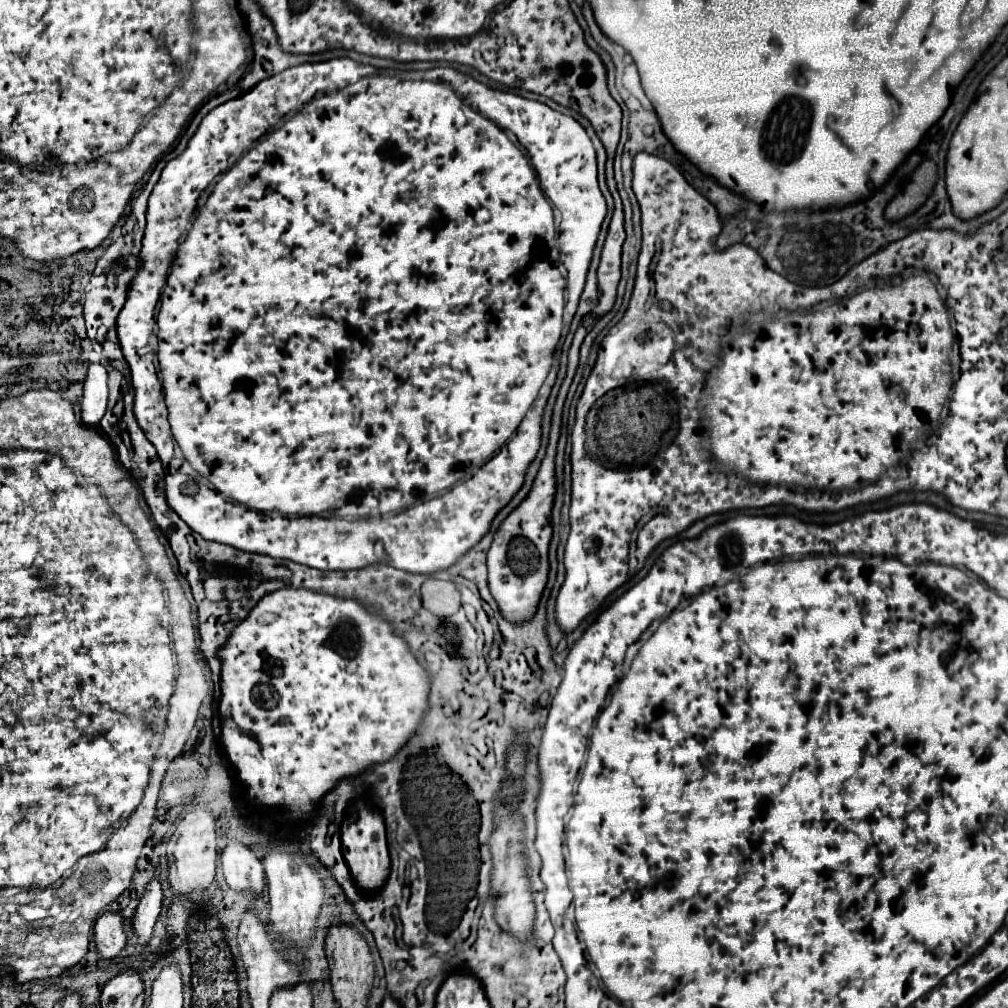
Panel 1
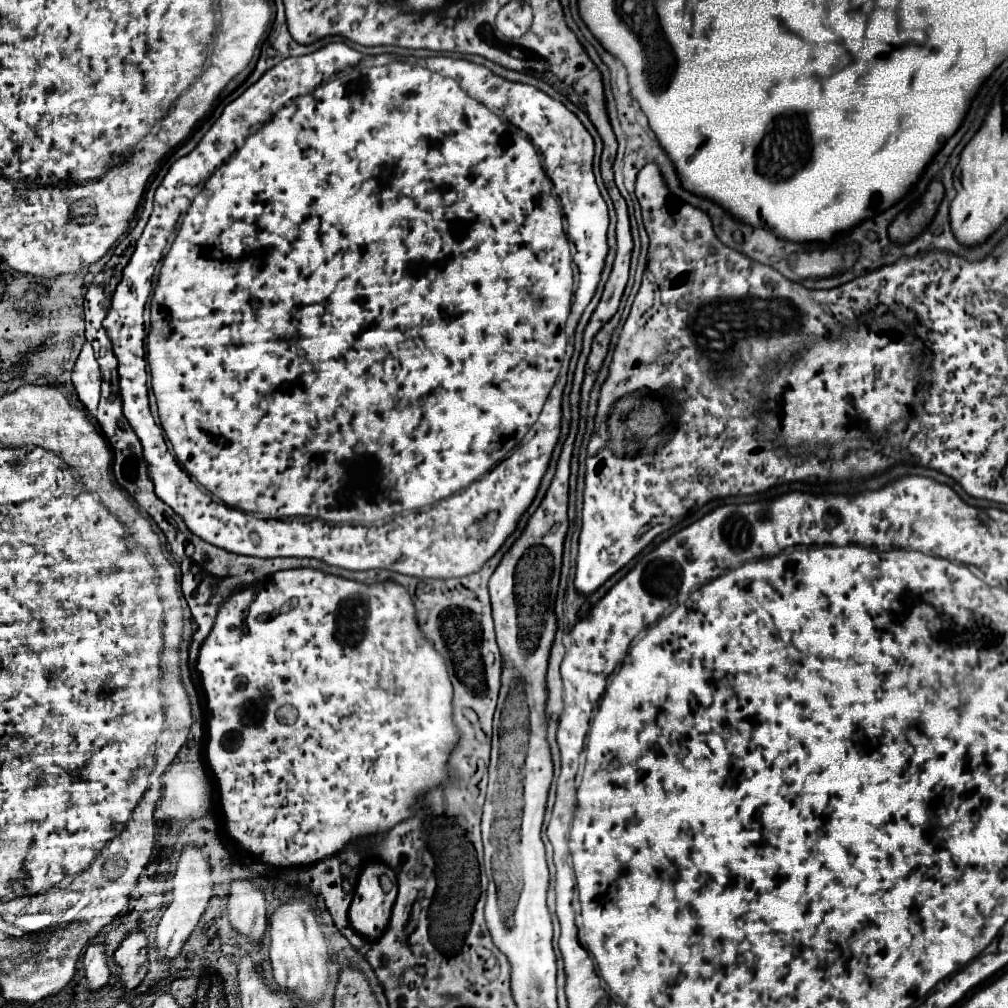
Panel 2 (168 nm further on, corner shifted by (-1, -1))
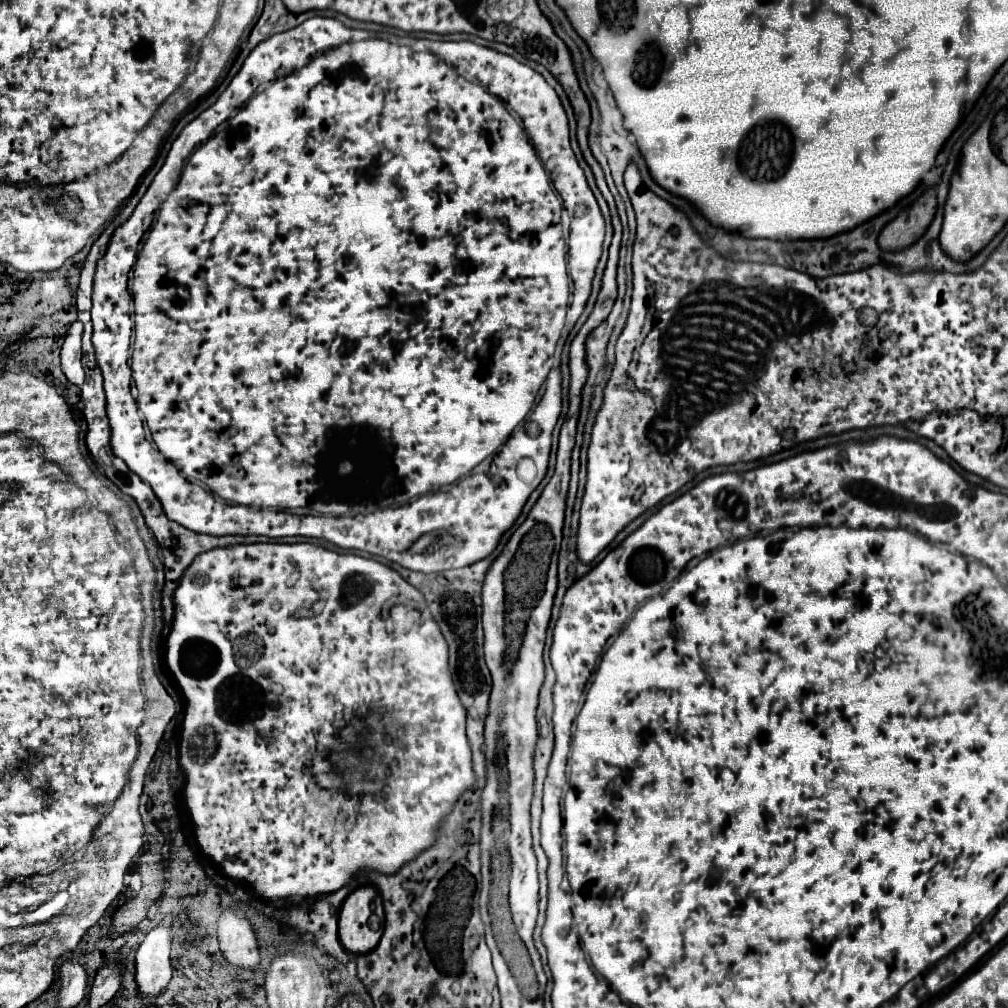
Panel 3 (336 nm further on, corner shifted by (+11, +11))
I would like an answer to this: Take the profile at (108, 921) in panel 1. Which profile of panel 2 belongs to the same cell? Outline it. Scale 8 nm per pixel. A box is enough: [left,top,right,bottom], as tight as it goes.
[84,942,110,990]

